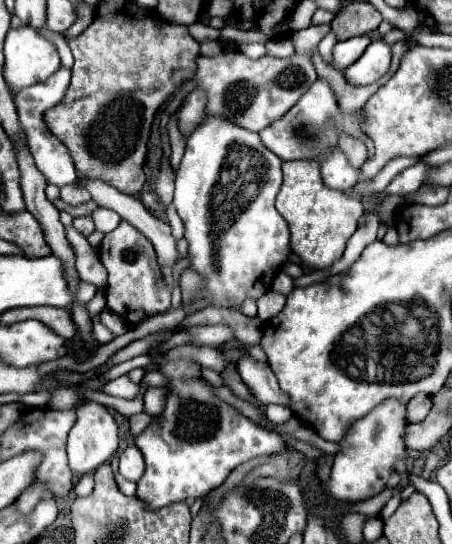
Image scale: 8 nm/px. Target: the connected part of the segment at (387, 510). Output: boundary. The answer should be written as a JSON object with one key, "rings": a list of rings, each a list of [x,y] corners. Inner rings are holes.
{"rings":[[[397,488],[397,491],[393,495],[393,497],[382,508],[380,515],[383,521],[386,521],[396,511],[397,507],[400,505],[401,492],[402,492],[402,489]]]}

